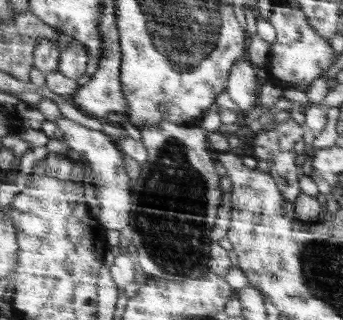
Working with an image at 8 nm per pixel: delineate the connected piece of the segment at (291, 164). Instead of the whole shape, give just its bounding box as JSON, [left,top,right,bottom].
[253,119,306,202]

